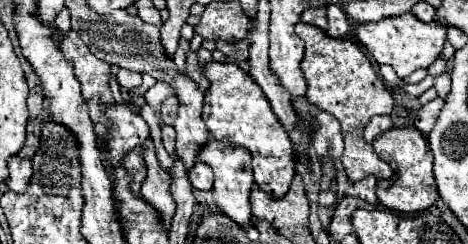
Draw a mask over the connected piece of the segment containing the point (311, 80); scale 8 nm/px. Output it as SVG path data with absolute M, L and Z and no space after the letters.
M297 23L295 33L305 41L305 57L301 61L301 71L307 81L307 99L315 107L325 113L331 113L343 131L345 151L343 151L343 167L351 181L361 181L367 175L375 175L377 179L389 179L393 169L379 159L373 147L363 139L363 127L369 123L373 115L389 113L393 109L393 97L385 89L383 81L375 75L367 55L351 41L345 39L329 39L319 27Z

